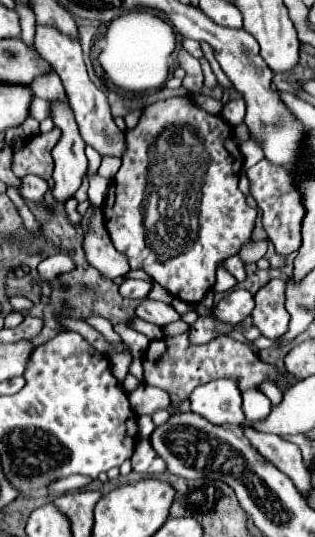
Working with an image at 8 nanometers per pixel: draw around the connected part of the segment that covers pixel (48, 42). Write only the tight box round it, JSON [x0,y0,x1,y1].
[34,23,126,159]

